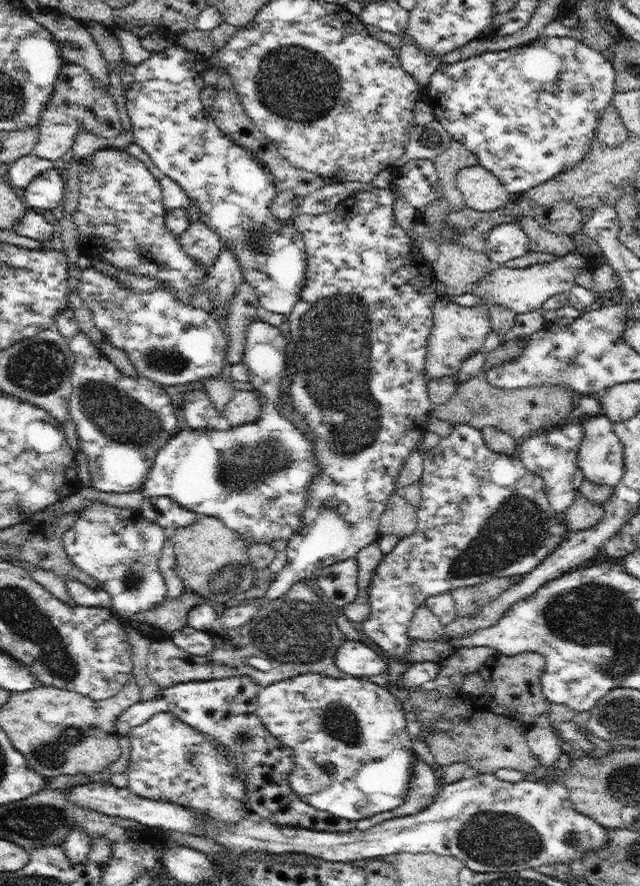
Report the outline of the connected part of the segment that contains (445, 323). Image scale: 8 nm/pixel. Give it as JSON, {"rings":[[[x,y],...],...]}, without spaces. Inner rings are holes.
{"rings":[[[439,298],[434,305],[433,328],[428,336],[426,379],[438,379],[458,373],[465,360],[482,351],[484,340],[492,333],[489,305],[461,306]]]}

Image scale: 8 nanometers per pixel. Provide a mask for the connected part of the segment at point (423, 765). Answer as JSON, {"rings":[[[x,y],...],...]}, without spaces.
{"rings":[[[419,755],[415,758],[413,773],[411,774],[410,790],[404,804],[396,810],[380,812],[371,818],[357,821],[357,830],[366,831],[386,820],[406,817],[422,812],[432,804],[435,796],[441,791],[438,772],[430,767]]]}

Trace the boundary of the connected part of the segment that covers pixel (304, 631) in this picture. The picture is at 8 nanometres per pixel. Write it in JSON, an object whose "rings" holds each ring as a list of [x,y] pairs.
{"rings":[[[296,582],[276,600],[262,603],[257,615],[240,628],[225,629],[216,624],[209,632],[213,637],[213,652],[204,656],[182,650],[170,638],[152,640],[147,675],[162,689],[184,682],[234,676],[249,676],[260,688],[307,672],[340,678],[344,672],[336,666],[335,654],[345,640],[336,626],[337,617],[326,601],[308,584]]]}

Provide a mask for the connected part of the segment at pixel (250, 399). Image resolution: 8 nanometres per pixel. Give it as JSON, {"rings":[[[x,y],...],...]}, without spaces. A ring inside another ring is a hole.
{"rings":[[[238,389],[232,393],[230,402],[225,406],[222,416],[229,427],[242,426],[256,422],[261,417],[263,402],[260,396],[246,389]]]}

